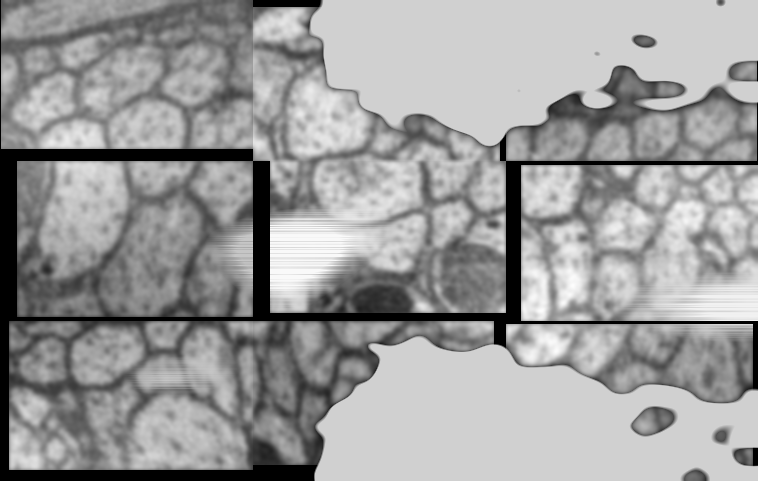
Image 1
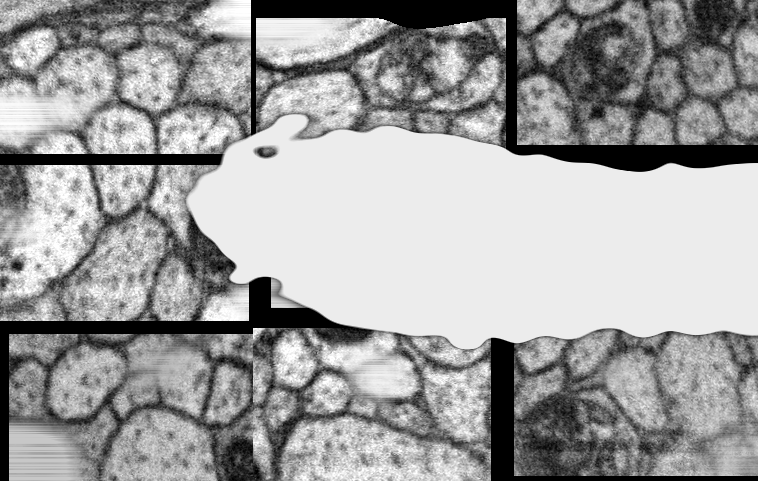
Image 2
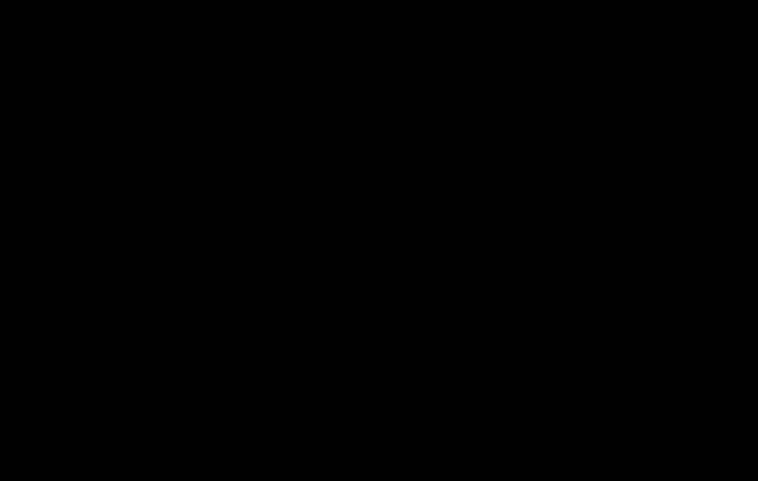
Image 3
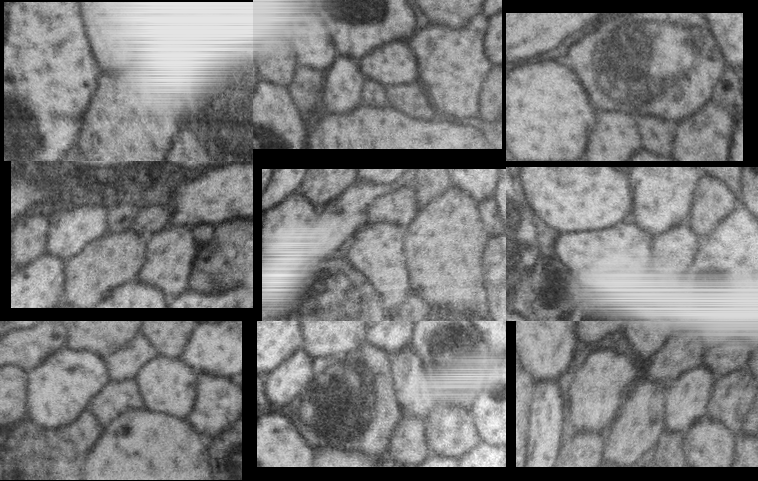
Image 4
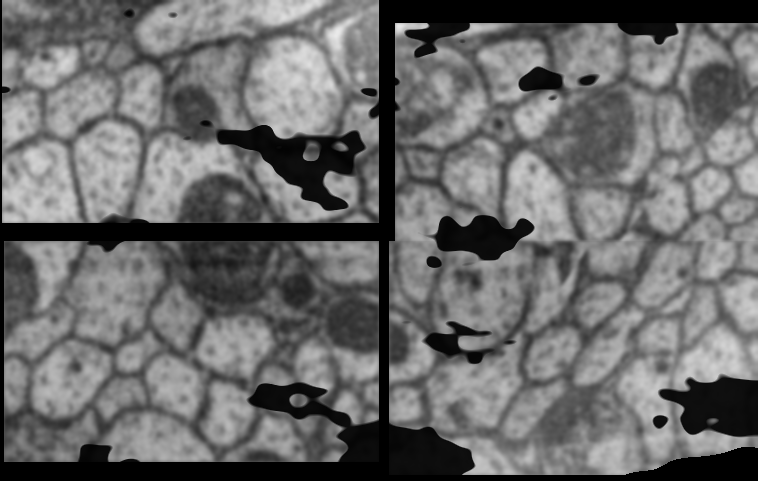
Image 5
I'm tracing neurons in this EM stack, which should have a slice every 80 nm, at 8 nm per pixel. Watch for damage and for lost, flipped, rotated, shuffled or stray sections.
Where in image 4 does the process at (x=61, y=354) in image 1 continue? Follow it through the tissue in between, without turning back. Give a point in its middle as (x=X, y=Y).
(x=1, y=397)

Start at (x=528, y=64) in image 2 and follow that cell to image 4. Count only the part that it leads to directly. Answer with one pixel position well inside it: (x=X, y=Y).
(x=730, y=93)

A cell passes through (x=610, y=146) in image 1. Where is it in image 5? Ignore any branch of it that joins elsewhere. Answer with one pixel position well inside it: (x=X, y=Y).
(x=668, y=211)

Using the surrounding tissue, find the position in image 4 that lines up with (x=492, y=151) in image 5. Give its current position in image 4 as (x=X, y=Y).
(x=722, y=128)

